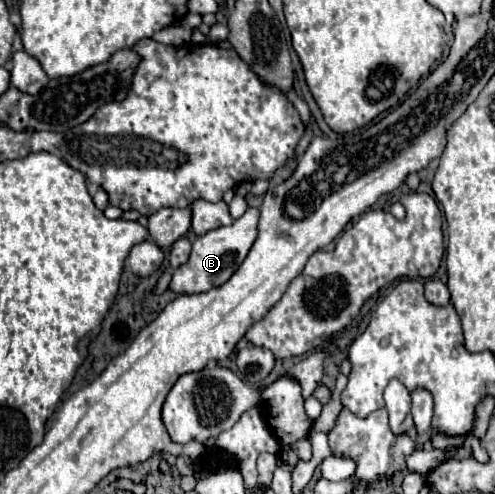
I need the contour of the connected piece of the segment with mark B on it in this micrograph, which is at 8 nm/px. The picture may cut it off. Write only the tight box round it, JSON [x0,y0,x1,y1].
[170,207,260,293]

